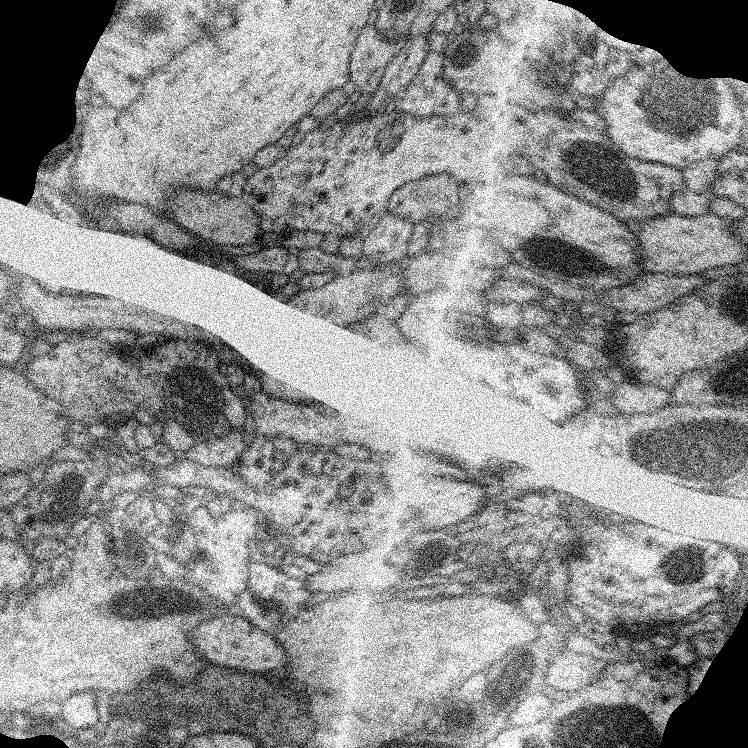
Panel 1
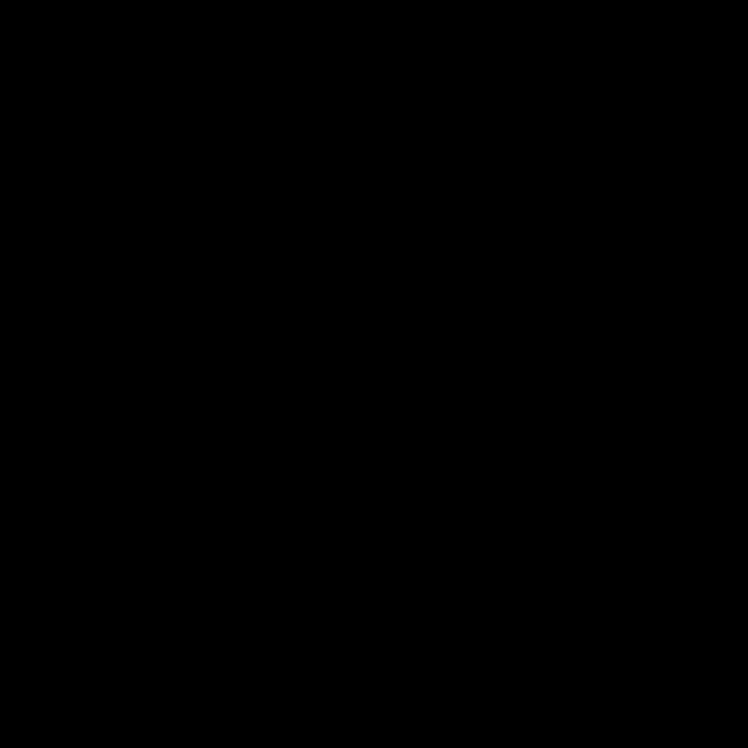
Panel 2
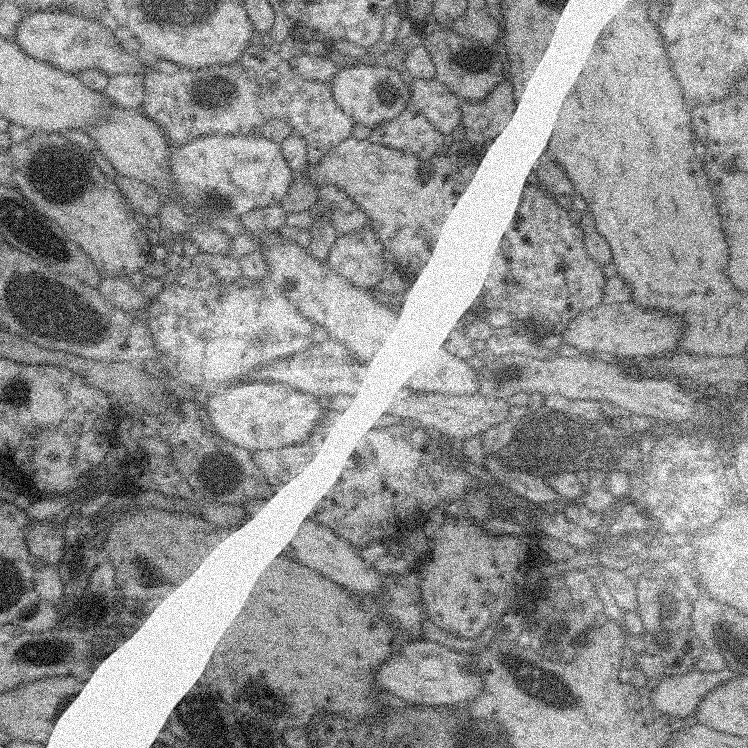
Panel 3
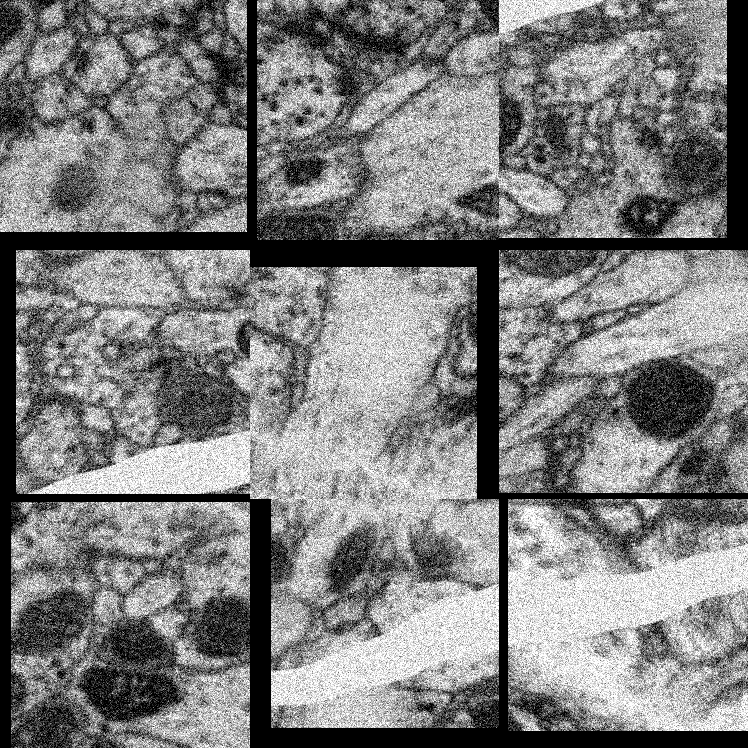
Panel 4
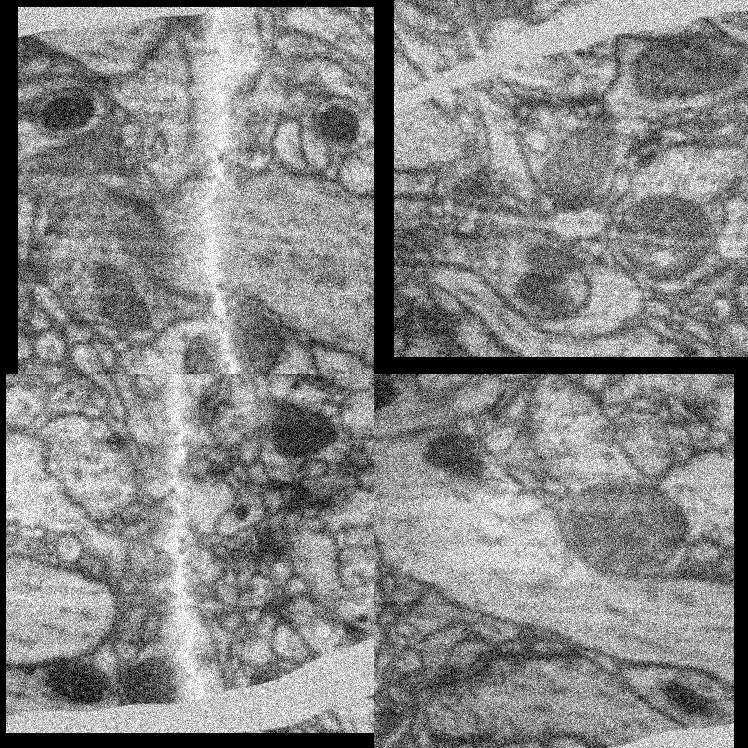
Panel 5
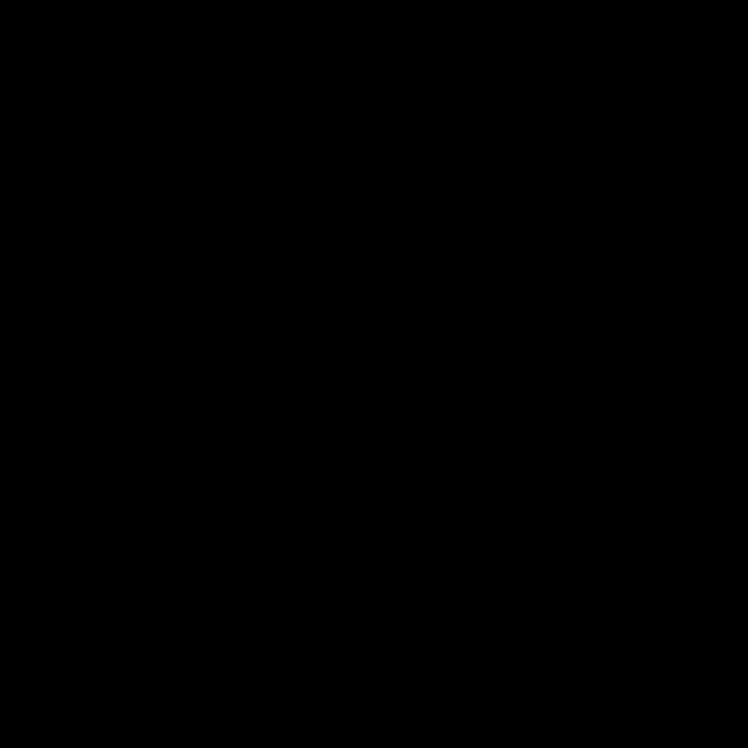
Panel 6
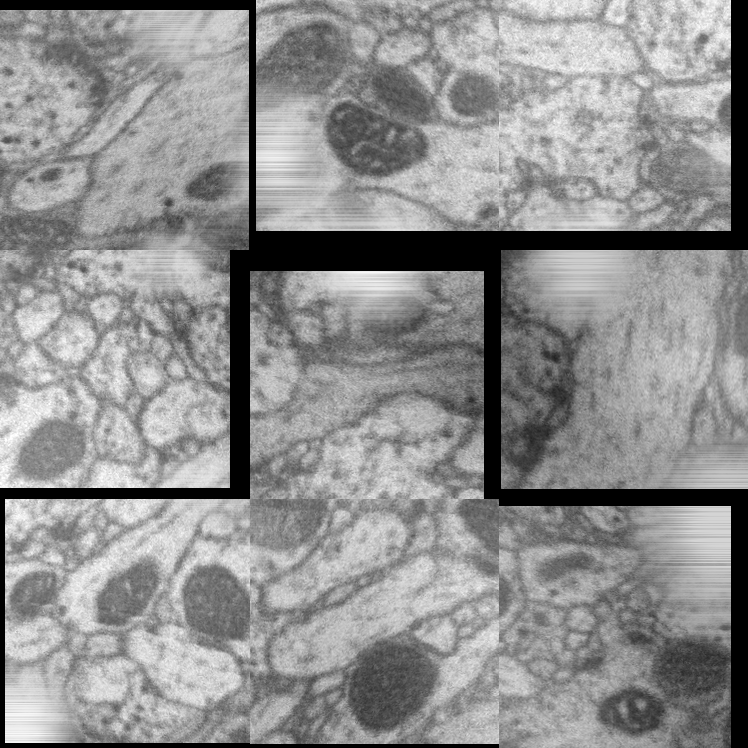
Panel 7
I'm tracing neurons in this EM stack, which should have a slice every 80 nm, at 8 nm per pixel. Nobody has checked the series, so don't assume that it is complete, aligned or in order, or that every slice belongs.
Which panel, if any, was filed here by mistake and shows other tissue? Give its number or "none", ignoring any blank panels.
5

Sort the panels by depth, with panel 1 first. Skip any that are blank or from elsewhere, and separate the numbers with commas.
1, 3, 4, 7

